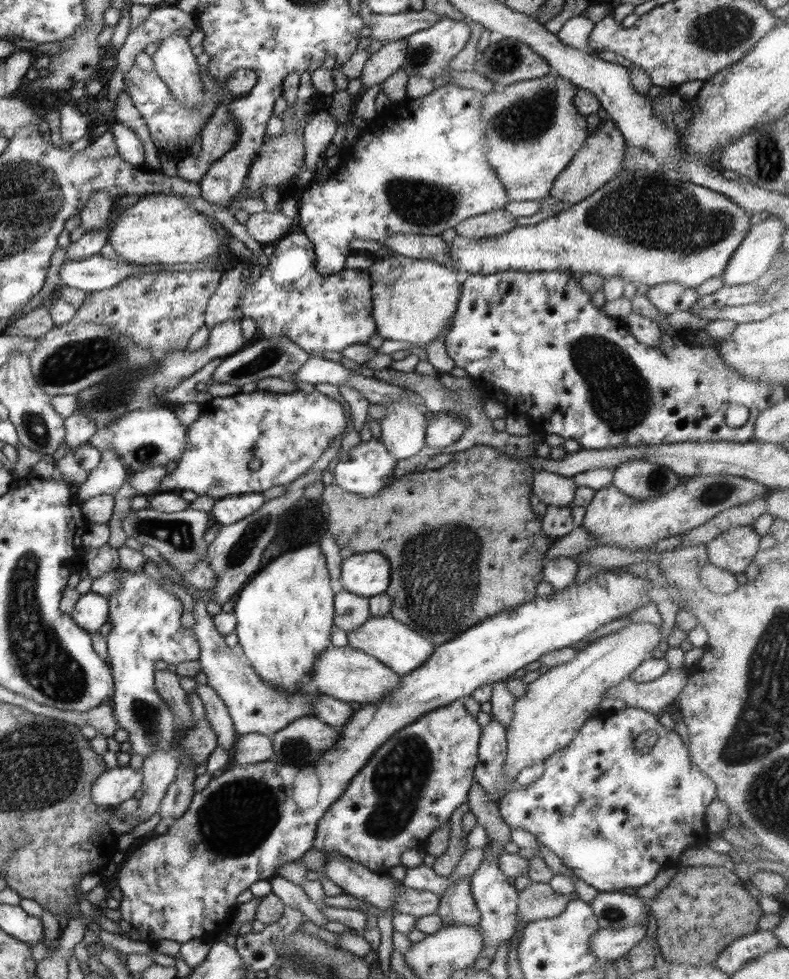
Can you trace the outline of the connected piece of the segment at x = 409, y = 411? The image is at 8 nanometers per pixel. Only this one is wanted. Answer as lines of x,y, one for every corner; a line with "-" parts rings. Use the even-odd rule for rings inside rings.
395,400
384,404
388,413
386,417
380,420
382,428
381,441
386,445
388,452
396,458
396,460
404,460
404,458
412,458
414,454
418,454
420,449
425,446
426,432
426,413
417,409
417,404
412,400

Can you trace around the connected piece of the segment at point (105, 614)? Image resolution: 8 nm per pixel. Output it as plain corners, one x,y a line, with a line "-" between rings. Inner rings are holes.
89,591
80,595
70,615
79,628
95,634
109,618
109,600

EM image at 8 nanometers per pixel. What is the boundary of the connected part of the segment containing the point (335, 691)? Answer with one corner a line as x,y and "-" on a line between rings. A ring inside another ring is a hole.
331,645
314,663
311,686
322,694
327,694
342,702
359,702
362,705
382,700
400,684
401,676
376,660
373,656
350,646
337,648

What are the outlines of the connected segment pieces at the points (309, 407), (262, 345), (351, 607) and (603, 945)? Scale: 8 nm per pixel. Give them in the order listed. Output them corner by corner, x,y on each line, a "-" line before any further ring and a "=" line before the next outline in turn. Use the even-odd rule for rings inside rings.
252,391
251,393
238,392
230,396
212,397
208,402
201,403
202,414
198,420
193,422
187,429
187,445
186,450
177,462
177,467
172,473
167,473
166,478
161,482
160,493
176,493
191,490
198,496
212,496
215,500
222,499
231,495
240,494
260,494
272,488
272,486
287,486
295,481
299,476
310,470
311,466
316,464
316,460
324,454
334,444
334,440
342,439
343,432
346,432
348,426
348,416
344,414
344,407
332,397
319,391
306,393
304,391
294,391
288,394
280,394
272,391
=
274,336
252,341
242,350
222,359
221,364
212,373
210,385
220,382
220,384
234,384
234,386
241,387
264,377
278,377
290,381
293,372
296,372
309,356
310,354
287,336
=
336,588
333,607
335,608
334,626
346,633
360,628
371,617
369,599
343,588
=
637,924
624,929
607,929
600,927
591,936
589,947
598,961
616,961
620,956
646,936
648,924

